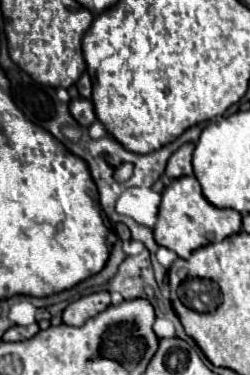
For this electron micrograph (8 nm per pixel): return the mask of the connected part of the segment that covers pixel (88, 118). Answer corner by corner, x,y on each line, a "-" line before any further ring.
78,98
78,100
72,100
70,102
70,114
74,116
74,120
80,126
90,126
96,120
92,102
90,100
84,100
84,98

